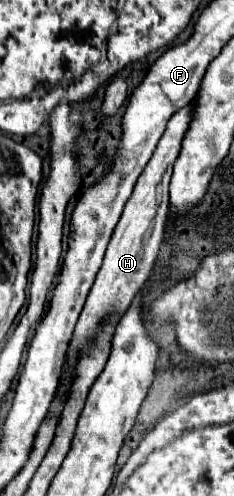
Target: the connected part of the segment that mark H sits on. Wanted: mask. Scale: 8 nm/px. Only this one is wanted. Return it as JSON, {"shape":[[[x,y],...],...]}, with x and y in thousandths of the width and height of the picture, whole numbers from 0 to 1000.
{"shape":[[[838,198],[769,218],[709,254],[709,266],[692,270],[692,282],[675,286],[658,315],[641,319],[641,327],[624,331],[615,347],[598,351],[564,395],[547,399],[521,440],[504,448],[504,456],[487,460],[487,472],[470,480],[453,516],[444,516],[444,532],[410,556],[410,569],[376,593],[376,605],[359,613],[359,625],[342,633],[342,645],[325,653],[316,677],[299,685],[299,710],[325,710],[325,722],[350,718],[350,706],[368,702],[402,661],[453,641],[479,637],[487,653],[521,641],[521,633],[538,629],[538,621],[556,617],[573,593],[607,581],[607,573],[632,565],[650,532],[667,524],[684,488],[692,488],[692,472],[701,472],[701,452],[709,452],[709,431],[718,431],[718,371],[726,371],[726,355],[735,355],[735,335],[744,323],[769,310],[769,290],[803,266],[803,254],[821,246],[821,218],[829,218]]]}

